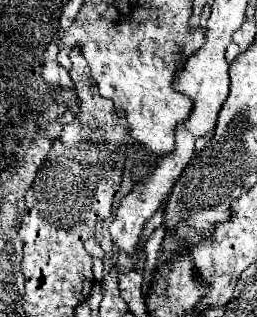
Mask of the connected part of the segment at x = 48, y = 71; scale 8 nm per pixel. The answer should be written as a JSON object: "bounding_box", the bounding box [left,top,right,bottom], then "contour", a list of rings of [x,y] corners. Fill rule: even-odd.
{"bounding_box":[43,46,73,90],"contour":[[[49,46],[45,50],[43,80],[49,86],[53,86],[53,88],[63,88],[63,90],[71,90],[73,88],[73,80],[71,80],[69,72],[57,62],[57,46]]]}

